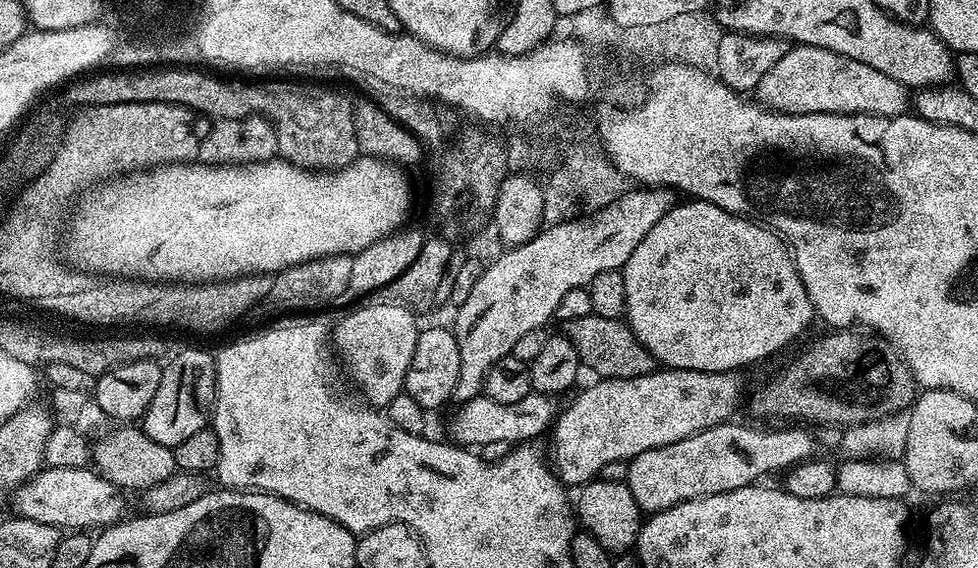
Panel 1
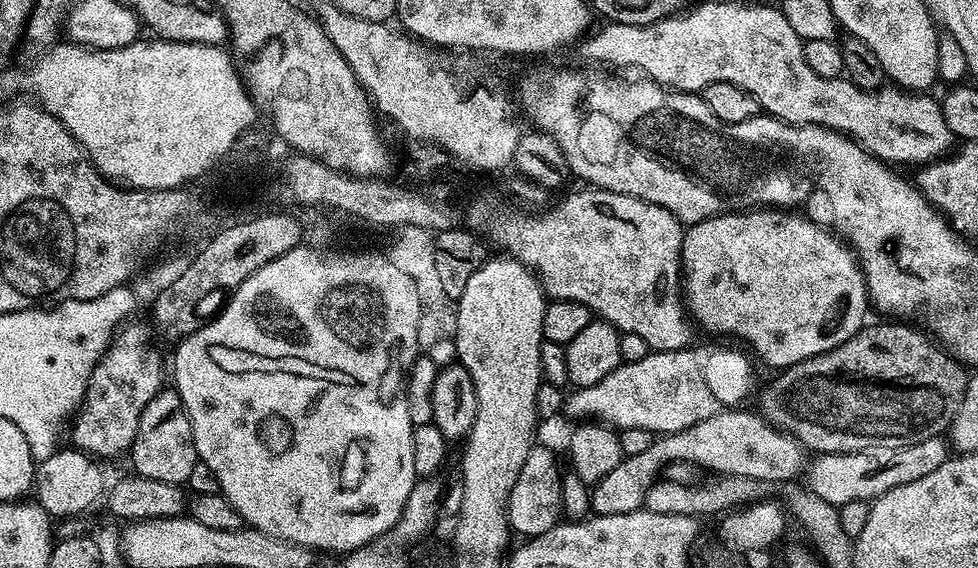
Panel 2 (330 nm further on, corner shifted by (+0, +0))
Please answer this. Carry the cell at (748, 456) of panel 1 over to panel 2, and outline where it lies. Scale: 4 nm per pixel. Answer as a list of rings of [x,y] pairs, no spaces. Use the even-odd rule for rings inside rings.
[[[943,435],[914,442],[914,446],[874,446],[863,452],[830,452],[817,455],[813,464],[811,461],[806,484],[814,494],[818,494],[818,498],[837,506],[856,504],[859,500],[871,502],[906,482],[934,474],[934,470],[949,458],[950,444]]]

